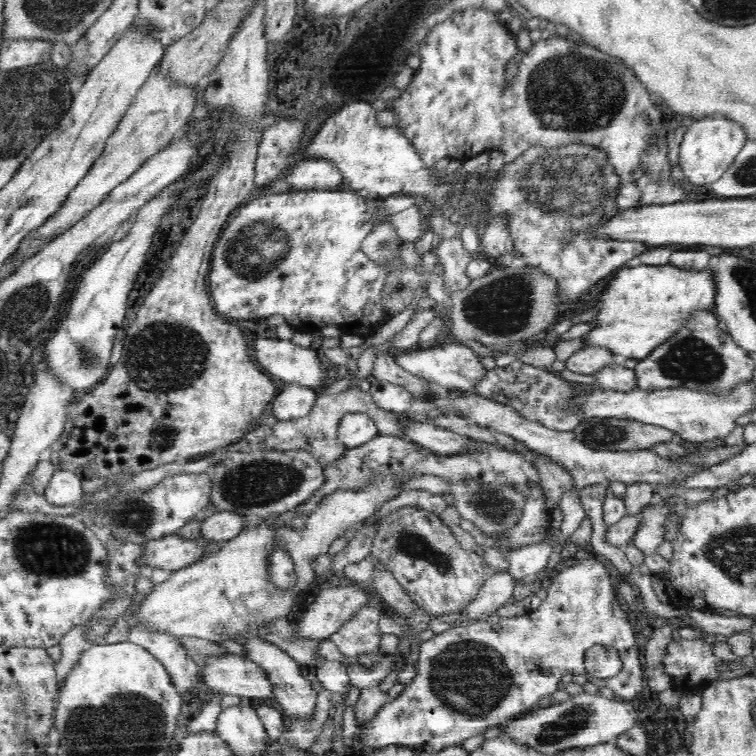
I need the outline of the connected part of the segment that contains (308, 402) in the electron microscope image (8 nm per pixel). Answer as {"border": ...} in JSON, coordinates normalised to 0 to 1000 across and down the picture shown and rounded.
{"border":[[[392,507],[381,508],[362,526],[360,549],[370,558],[406,550],[415,538],[419,516],[399,512]]]}

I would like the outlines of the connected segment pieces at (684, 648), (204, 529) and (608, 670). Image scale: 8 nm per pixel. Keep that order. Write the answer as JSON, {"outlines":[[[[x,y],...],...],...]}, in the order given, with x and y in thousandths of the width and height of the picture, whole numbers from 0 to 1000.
{"outlines":[[[[893,841],[881,854],[876,886],[886,894],[896,918],[923,915],[960,889],[960,880],[947,868],[944,852],[929,845],[907,847]]],[[[286,675],[266,690],[266,709],[278,713],[278,717],[292,720],[317,706],[331,688],[316,677]]],[[[786,853],[774,862],[776,890],[792,898],[815,894],[823,889],[824,876],[815,856]]]]}

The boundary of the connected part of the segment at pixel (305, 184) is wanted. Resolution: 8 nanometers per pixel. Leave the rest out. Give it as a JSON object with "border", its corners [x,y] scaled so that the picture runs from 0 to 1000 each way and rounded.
{"border":[[[423,209],[399,210],[402,214],[384,222],[376,238],[392,253],[447,251],[455,238],[455,229],[443,216]]]}

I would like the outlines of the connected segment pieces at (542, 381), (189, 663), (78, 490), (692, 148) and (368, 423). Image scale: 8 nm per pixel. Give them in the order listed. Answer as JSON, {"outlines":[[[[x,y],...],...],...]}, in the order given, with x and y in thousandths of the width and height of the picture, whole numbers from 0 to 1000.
{"outlines":[[[[687,478],[672,481],[668,487],[655,485],[634,505],[628,517],[635,525],[652,529],[688,546],[690,552],[712,557],[726,569],[738,571],[759,570],[770,557],[762,546],[749,541],[749,532],[759,524],[762,516],[746,503]]],[[[175,827],[167,847],[189,854],[201,866],[209,869],[212,877],[217,877],[220,885],[228,893],[230,906],[235,909],[243,927],[253,922],[253,914],[262,909],[263,889],[261,876],[254,872],[249,858],[237,844],[224,836],[205,836],[190,827]]],[[[95,623],[71,624],[60,649],[62,664],[71,669],[102,667],[111,656],[107,639],[112,630]]],[[[956,152],[930,155],[922,160],[909,160],[910,169],[899,190],[898,218],[907,238],[915,243],[939,246],[947,241],[984,197],[989,181],[979,163]]],[[[478,546],[458,548],[448,565],[447,579],[464,593],[474,593],[501,575],[496,557]]]]}

